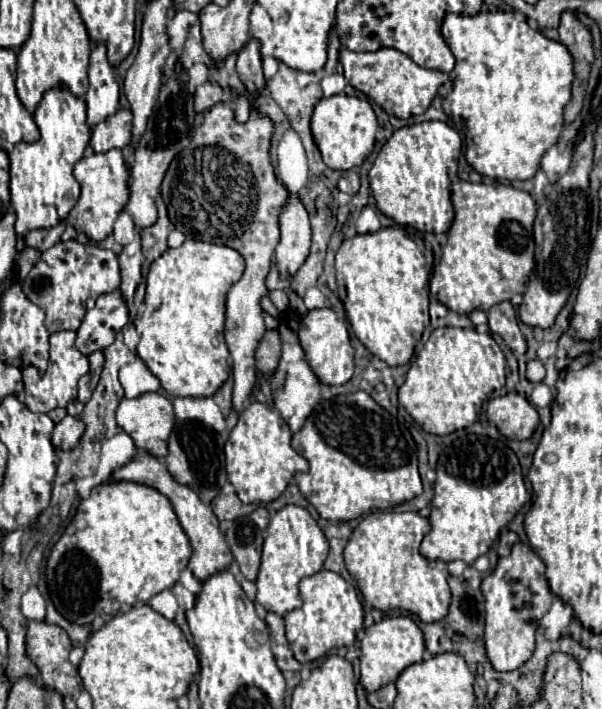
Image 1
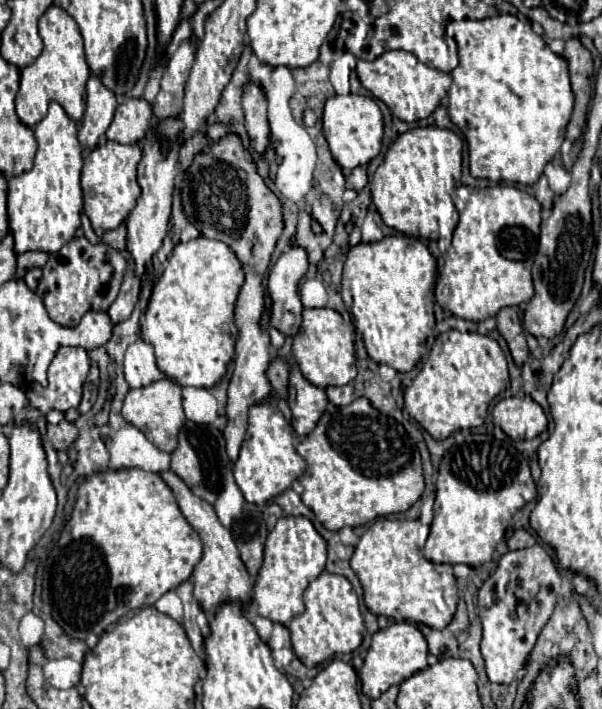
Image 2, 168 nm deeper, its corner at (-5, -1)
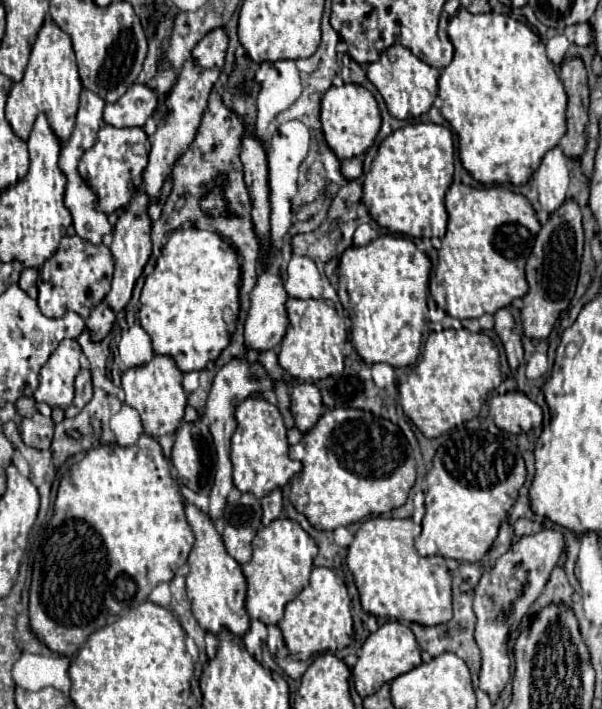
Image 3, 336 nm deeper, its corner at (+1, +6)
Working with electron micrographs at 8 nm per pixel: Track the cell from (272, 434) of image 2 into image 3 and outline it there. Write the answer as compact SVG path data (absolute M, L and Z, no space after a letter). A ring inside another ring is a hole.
M249 396L237 406L235 420L237 432L231 438L231 462L233 484L239 492L249 492L257 498L263 498L275 488L283 488L297 472L301 472L301 462L289 456L287 428L275 404L269 404L263 396Z

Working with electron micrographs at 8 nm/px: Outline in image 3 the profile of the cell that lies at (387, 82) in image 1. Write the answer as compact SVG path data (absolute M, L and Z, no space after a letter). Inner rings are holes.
M395 44L387 48L377 62L371 62L365 66L365 72L367 72L367 78L373 82L373 86L379 90L379 94L383 96L391 116L399 120L417 118L433 106L433 100L437 96L439 70L425 64L417 56L413 56L405 46Z

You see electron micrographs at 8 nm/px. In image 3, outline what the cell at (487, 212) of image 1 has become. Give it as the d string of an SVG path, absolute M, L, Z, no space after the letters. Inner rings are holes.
M453 184L445 194L449 224L443 246L438 251L438 264L429 284L437 306L449 316L465 320L483 314L495 314L515 298L527 294L525 264L531 254L541 224L527 198L503 186L471 188Z

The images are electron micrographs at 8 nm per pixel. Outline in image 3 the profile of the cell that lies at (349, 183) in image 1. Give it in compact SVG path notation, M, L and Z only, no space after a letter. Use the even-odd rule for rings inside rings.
M351 158L351 160L343 162L343 176L347 180L353 180L353 178L361 176L361 172L363 172L363 162L359 158Z

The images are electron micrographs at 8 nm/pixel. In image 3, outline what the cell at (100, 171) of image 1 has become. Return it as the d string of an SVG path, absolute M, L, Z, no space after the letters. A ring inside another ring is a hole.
M101 126L97 132L97 142L93 148L89 148L81 162L79 162L79 174L81 178L95 190L97 194L97 208L105 214L115 212L117 208L123 208L129 204L129 198L133 196L133 190L141 186L141 176L147 166L147 134L143 128L115 128L115 126Z

